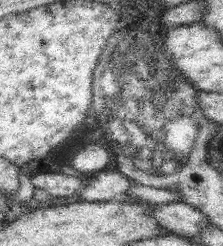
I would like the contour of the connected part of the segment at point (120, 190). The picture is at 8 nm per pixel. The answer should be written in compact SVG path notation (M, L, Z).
M113 167L89 177L87 185L81 191L84 201L109 202L122 199L131 190L135 181Z

